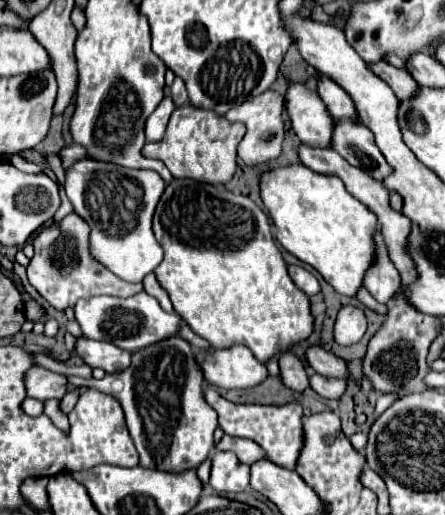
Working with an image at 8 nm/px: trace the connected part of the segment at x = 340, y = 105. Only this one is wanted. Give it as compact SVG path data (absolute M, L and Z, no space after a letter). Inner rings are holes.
M320 75L320 81L316 83L316 93L320 95L320 99L324 101L326 109L330 111L330 115L334 119L340 119L340 117L352 117L352 119L356 119L356 109L354 109L352 99L330 77Z

